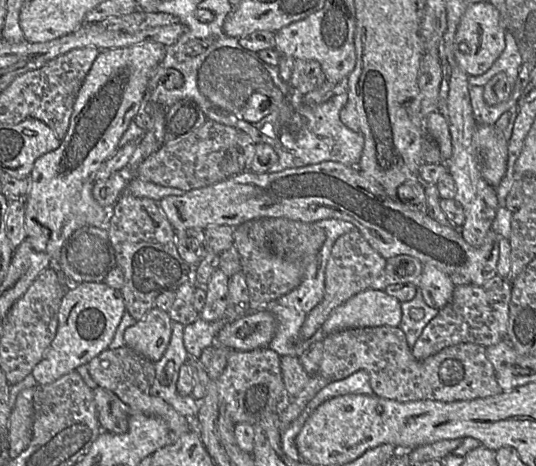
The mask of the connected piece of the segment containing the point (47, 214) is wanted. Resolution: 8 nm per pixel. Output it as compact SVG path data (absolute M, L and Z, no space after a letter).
M147 41L131 46L100 51L95 59L73 106L68 131L60 146L40 156L34 162L28 176L28 191L23 198L25 204L24 223L26 240L36 252L46 252L50 259L49 268L59 277L60 283L67 289L72 283L66 279L59 268L61 249L66 240L83 227L105 228L108 225L108 209L103 208L94 199L92 190L95 175L102 163L110 158L119 148L119 142L134 120L139 109L144 105L149 79L153 70L166 56L166 46L162 43Z

